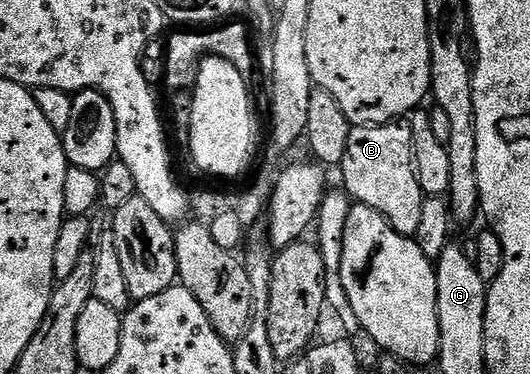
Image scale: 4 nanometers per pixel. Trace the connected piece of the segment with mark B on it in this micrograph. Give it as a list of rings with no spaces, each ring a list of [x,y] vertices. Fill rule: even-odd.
[[[402,120],[385,125],[356,125],[349,135],[349,147],[341,166],[343,180],[352,202],[373,207],[398,233],[414,237],[421,227],[424,194],[417,183],[415,159],[411,151],[411,126]]]

